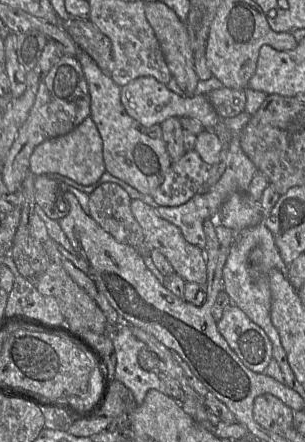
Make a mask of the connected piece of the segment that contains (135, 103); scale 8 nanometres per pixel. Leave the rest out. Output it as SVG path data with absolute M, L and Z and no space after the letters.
M139 77L121 87L121 103L127 114L144 127L161 124L170 117L190 117L200 122L206 130L212 130L221 119L205 94L180 96L154 77Z

